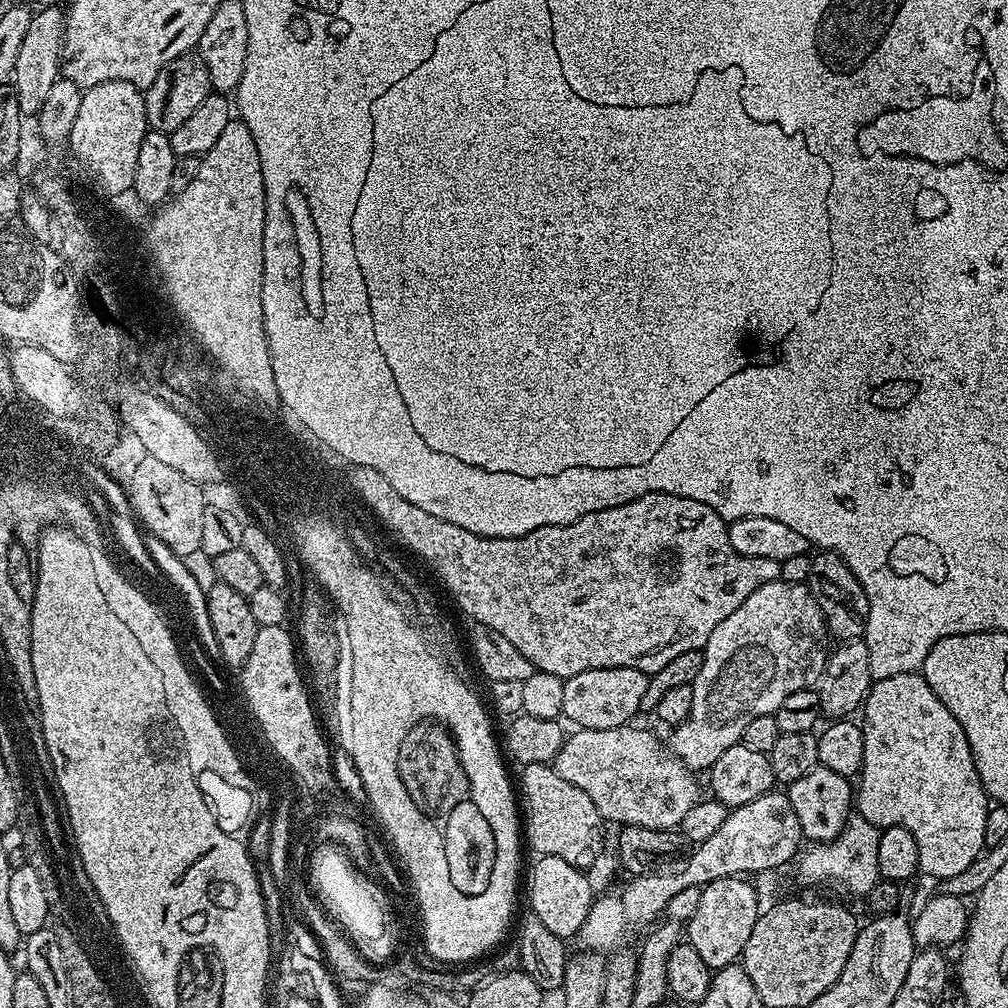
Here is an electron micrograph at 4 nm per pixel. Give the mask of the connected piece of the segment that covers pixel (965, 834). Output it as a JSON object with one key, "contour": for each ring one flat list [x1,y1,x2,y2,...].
{"contour":[[919,671,894,674,894,678,875,681,862,705,864,734,864,761,858,773,860,788,854,792,855,811,879,830,902,826,914,834,918,842,918,862,923,875,933,876,939,882,953,878,966,870,984,852,986,845,986,818,990,801,978,778,974,754,958,718,942,706]]}

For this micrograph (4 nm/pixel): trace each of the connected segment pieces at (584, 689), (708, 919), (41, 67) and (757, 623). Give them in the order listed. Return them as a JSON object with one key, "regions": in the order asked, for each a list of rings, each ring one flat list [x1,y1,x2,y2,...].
{"regions":[[[599,668,598,670,582,670,582,674,574,674,565,679,562,710,565,721,573,720,577,729,589,728,590,730,610,730,621,728,624,724,632,724,635,716,642,712,644,699,648,689,649,673,633,668]],[[727,876,718,878,718,882,705,884,701,888,698,910,686,923,686,942,694,946,694,951,710,969,724,968,743,957,750,930,754,930,754,922,762,911,756,888,748,880,751,879]],[[63,7,40,8,31,13,30,26,26,38,19,47,18,60,14,65,11,83,17,94,18,106,23,115,35,117,42,110,46,97,54,82,62,76,62,57,64,54,64,21,66,12]],[[779,579,758,586,758,590,754,590,754,594,750,594,730,618,714,626,714,634,710,634,702,649,702,670,698,670,698,678,692,685,694,706,690,706,688,717,671,729,672,755,693,770,711,768,724,751,740,743,749,722,773,715,794,690,811,688,819,681,829,654,829,649,824,648,824,636,824,615,807,584,791,584]]]}

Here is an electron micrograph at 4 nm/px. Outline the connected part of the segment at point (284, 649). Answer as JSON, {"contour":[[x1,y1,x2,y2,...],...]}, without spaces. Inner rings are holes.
{"contour":[[284,624,260,627,258,638,254,638,254,647,250,650,250,658,246,658,248,669,244,672,244,684,252,708,260,720,263,720,272,744,288,760,288,769,296,769,308,785,319,786,326,778,334,776,332,756,328,753,328,744,324,741,323,734,320,733,316,712,308,701,310,692,306,687,305,677,300,677,300,672,296,669,298,648,294,643,293,633,288,633,286,629]]}

